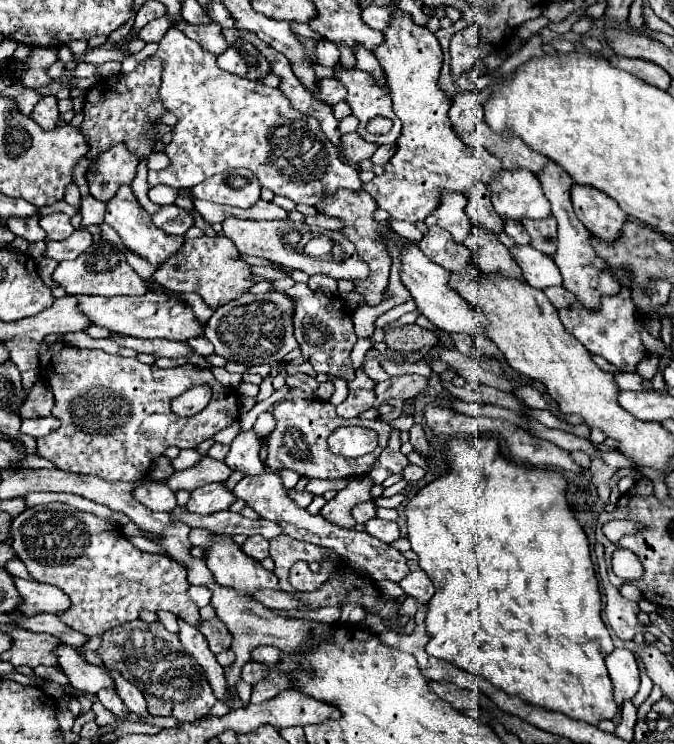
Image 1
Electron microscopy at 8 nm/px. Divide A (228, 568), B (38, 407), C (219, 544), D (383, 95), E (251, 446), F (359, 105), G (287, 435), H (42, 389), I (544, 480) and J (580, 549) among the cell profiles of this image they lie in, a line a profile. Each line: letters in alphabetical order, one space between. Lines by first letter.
A C
B H
D F
E
G
I J

